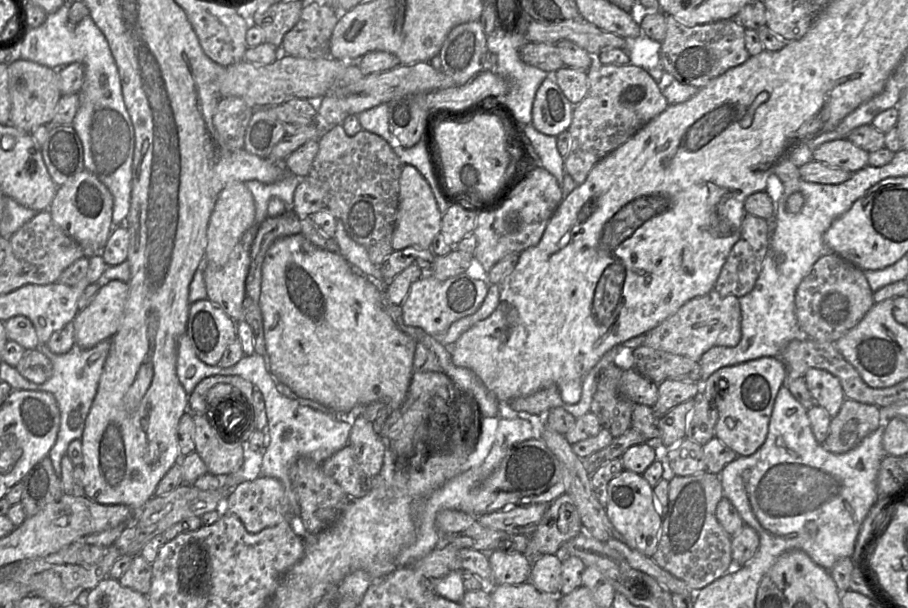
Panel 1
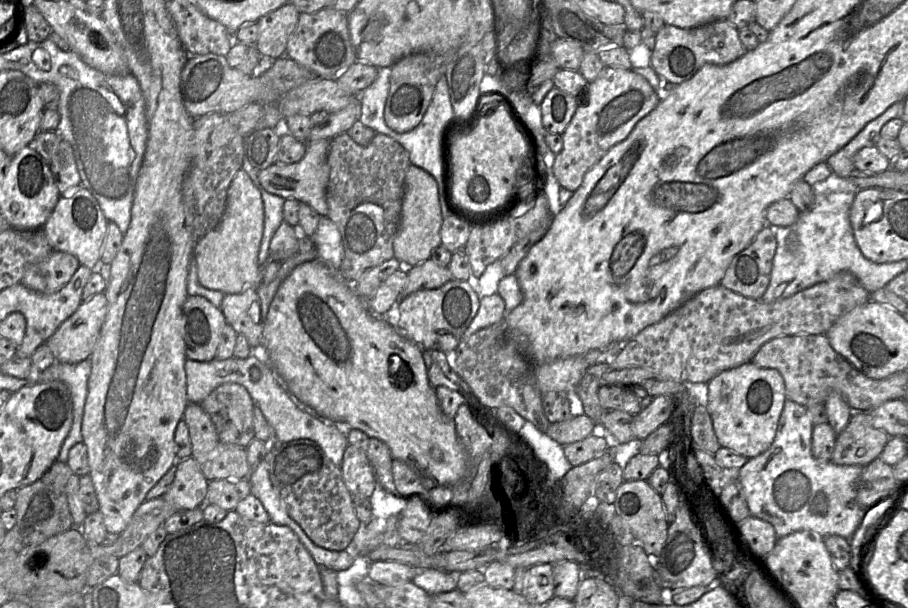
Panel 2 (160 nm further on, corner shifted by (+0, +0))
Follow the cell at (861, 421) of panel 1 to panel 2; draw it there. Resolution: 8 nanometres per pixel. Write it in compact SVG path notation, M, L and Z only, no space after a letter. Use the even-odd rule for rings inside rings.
M853 412L846 428L837 435L831 461L835 465L865 467L878 458L891 437L870 425L870 417Z

